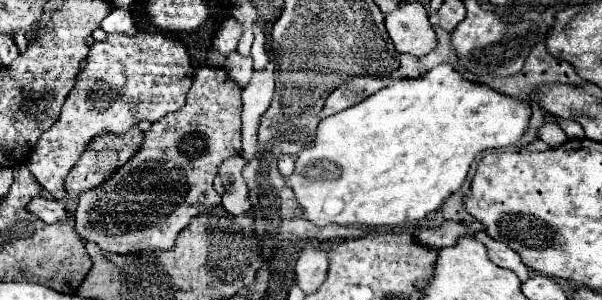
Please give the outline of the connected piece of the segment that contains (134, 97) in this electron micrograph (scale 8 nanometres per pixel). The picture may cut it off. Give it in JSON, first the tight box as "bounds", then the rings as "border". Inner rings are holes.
{"bounds":[28,31,192,199],"border":[[[138,31],[134,35],[126,35],[126,33],[110,33],[104,41],[94,43],[86,55],[86,67],[78,73],[76,77],[76,85],[74,89],[68,93],[62,113],[58,117],[58,121],[46,129],[38,143],[32,147],[30,151],[30,159],[28,159],[28,169],[30,173],[36,177],[36,181],[54,197],[54,199],[62,199],[66,197],[66,189],[64,189],[64,177],[68,175],[68,171],[74,167],[74,163],[78,161],[78,157],[82,155],[82,151],[86,149],[86,145],[100,133],[110,131],[110,133],[126,133],[130,127],[138,125],[138,121],[146,119],[150,123],[162,119],[164,115],[178,111],[184,103],[186,103],[186,93],[192,85],[192,65],[190,65],[190,57],[186,47],[170,33],[148,33],[148,31]]]}

